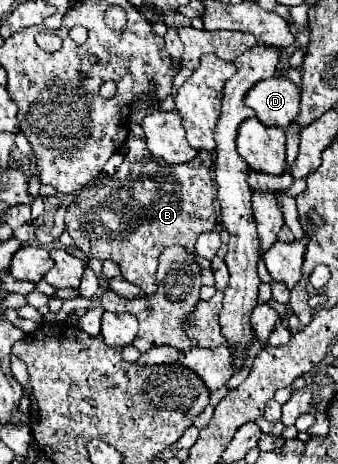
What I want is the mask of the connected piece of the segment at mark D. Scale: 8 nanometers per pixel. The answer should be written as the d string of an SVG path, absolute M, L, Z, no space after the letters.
M274 76L252 86L246 92L244 104L256 112L264 126L286 128L300 110L300 88L284 76Z

